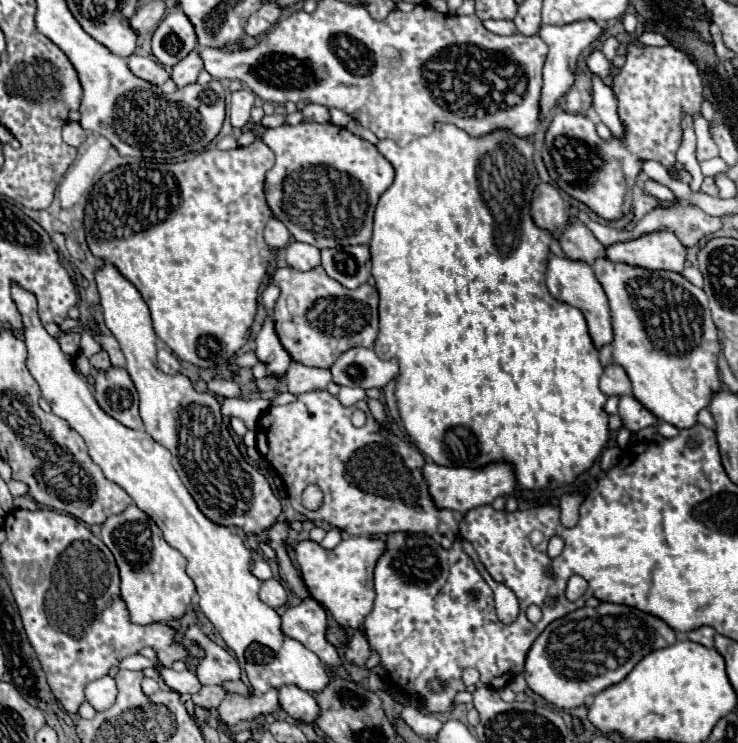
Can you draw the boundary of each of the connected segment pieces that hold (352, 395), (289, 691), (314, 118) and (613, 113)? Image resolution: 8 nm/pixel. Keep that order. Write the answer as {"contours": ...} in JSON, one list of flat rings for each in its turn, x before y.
{"contours":[[[340,387,338,399,344,405,354,405,356,401,366,399,366,395,364,395,364,389,360,389,360,387]],[[284,685,278,689,280,693,280,707,294,719,302,723,312,723,318,715,318,703,314,695,308,691,296,687,296,685]],[[306,105,304,109,300,109,300,113,304,115,306,123,330,123,330,111,324,105]],[[592,75,592,97,594,97,594,109,600,117,600,121,612,131,612,135,616,139,622,139,624,137,624,127,618,119,614,91,608,85,604,85,604,81,598,75]]]}

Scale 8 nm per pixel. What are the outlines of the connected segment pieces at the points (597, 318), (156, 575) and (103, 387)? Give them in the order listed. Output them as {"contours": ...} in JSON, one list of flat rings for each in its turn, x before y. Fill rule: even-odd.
{"contours":[[[554,253,548,255,548,271,546,271,546,285,556,301,568,303,580,309,588,321,588,329,596,347,604,343,612,343,612,325,610,325,610,309,608,299,602,291,602,285,596,281,592,267,586,261,572,261,566,257,558,257]],[[136,505,126,507,124,513,110,517,102,525,100,537,116,559,120,571,120,597,128,607,132,623,170,623,186,615,196,593,194,581,186,575,186,559,164,541,162,531,144,511]],[[110,367,94,375,94,399,116,421,130,429,142,429,138,415,138,393,124,367]]]}

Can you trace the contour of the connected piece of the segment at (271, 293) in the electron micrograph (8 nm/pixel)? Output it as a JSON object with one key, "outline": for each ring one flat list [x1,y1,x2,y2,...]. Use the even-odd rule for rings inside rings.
{"outline":[[272,283,264,289,264,293,262,293,262,303,264,303,264,307,266,307,266,311,268,311,268,313,270,313,270,311,272,311,272,307,276,305,278,293,280,293,280,289,278,289,276,285,272,285]]}

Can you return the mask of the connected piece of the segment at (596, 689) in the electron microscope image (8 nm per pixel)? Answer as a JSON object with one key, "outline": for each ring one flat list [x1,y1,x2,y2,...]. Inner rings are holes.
{"outline":[[600,603,598,607,582,607,568,613,562,619,552,621,534,645,528,651,526,659,526,681,528,687,544,697,548,703,556,705,558,709,576,709,584,705,590,697,598,695,600,691,620,683,640,661,654,649,664,649,676,643,676,631,664,623,662,619,638,611,636,607,616,605,616,603]]}

